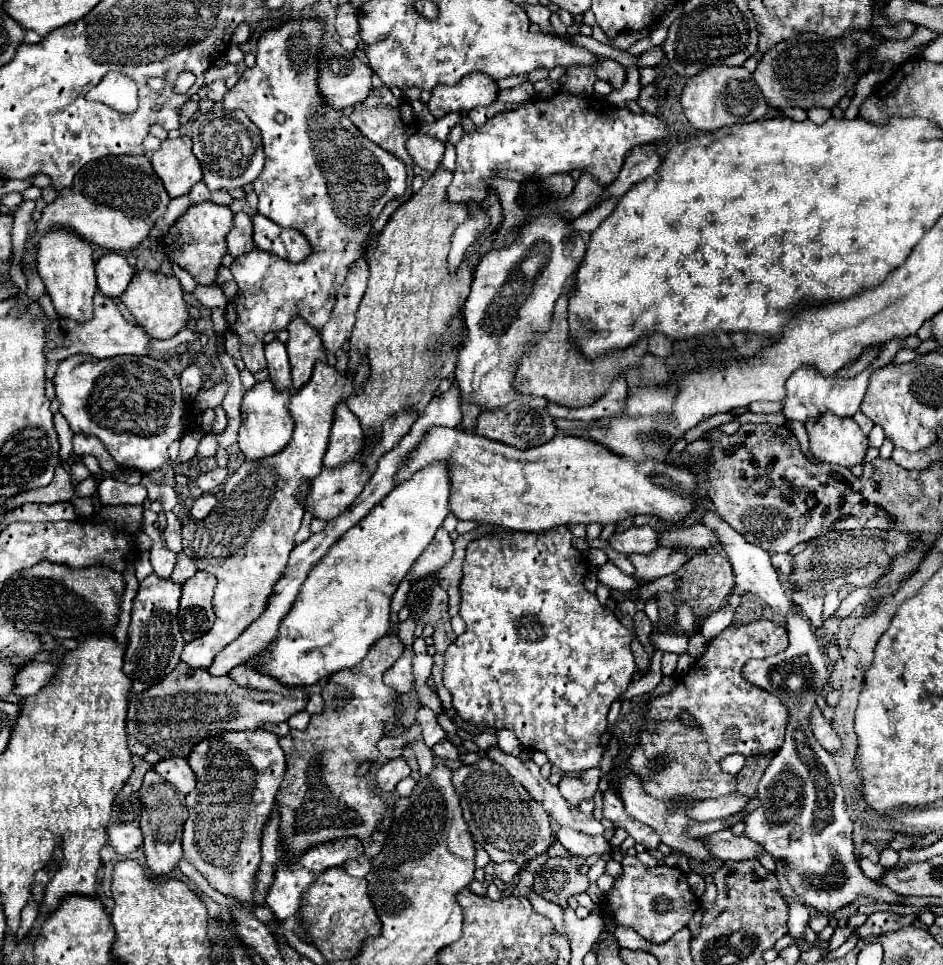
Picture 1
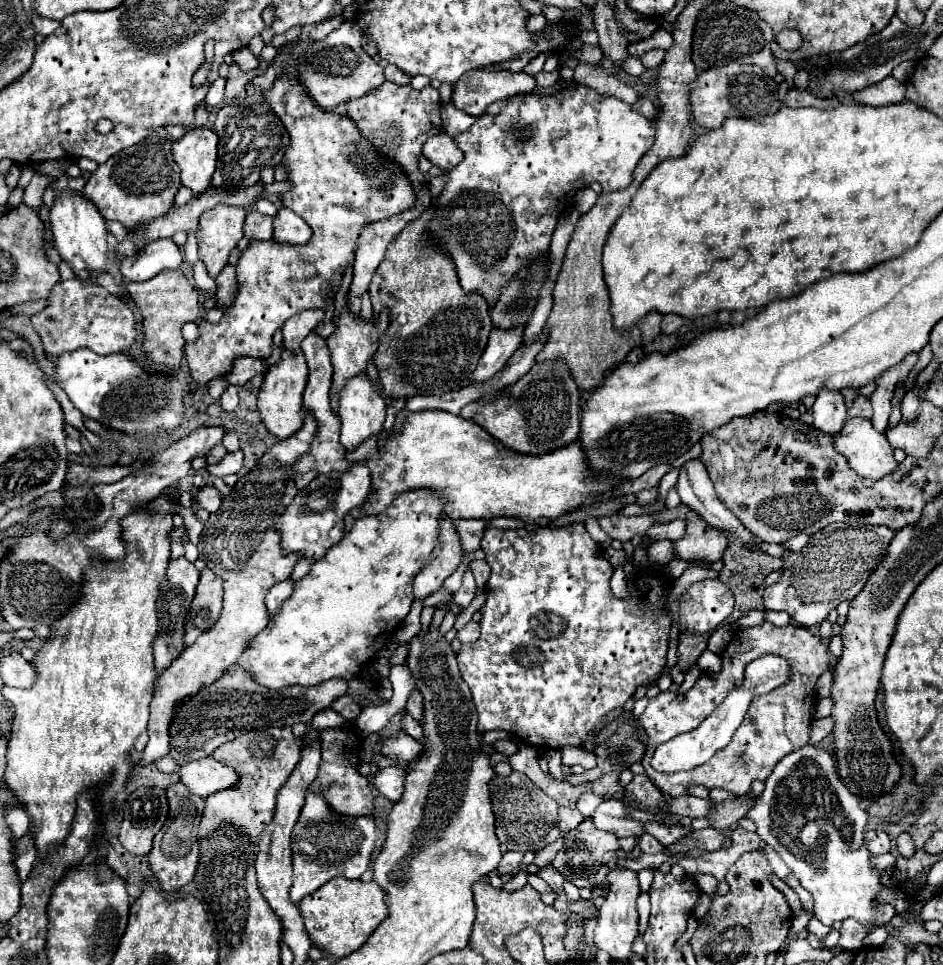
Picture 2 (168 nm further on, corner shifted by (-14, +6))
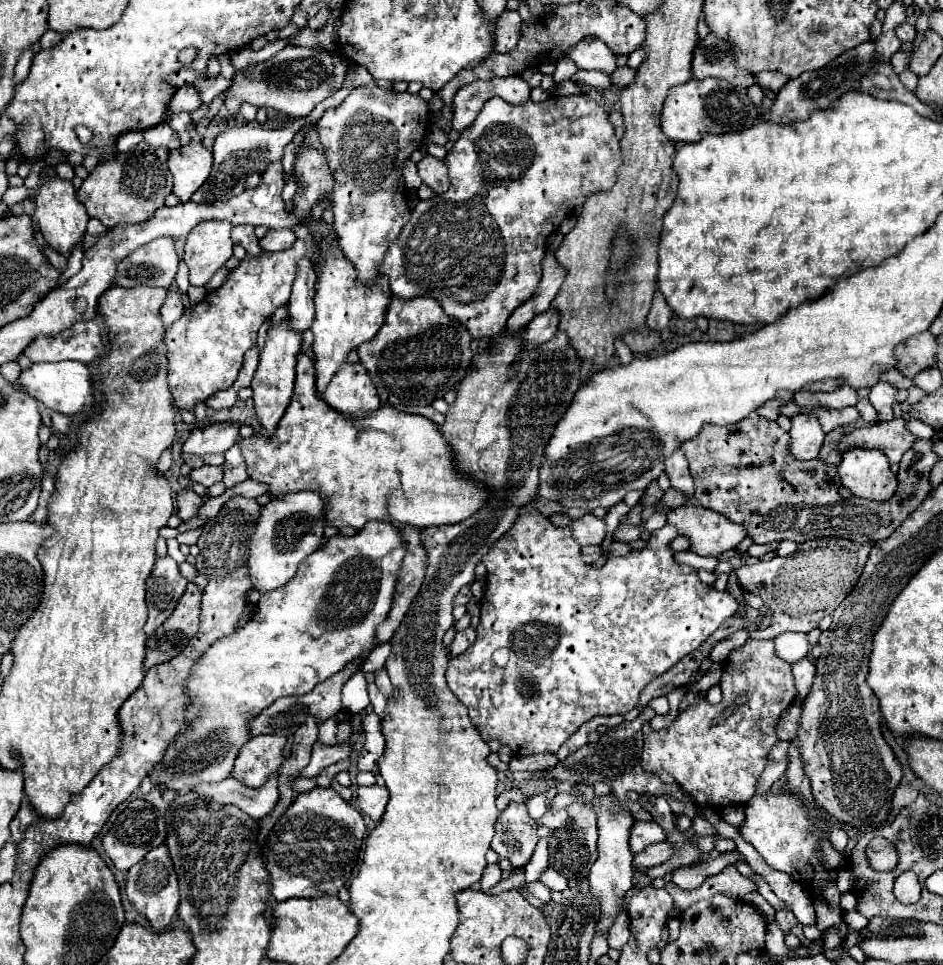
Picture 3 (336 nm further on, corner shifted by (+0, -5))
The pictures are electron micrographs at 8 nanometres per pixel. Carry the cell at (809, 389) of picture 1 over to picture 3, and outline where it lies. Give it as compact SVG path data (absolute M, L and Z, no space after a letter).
M796 415L792 417L790 429L790 455L800 461L816 459L824 443L824 431L814 415Z

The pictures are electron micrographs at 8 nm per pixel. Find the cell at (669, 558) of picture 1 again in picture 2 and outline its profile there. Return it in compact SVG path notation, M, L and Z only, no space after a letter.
M696 512L686 514L686 536L672 544L674 556L686 562L718 562L728 546L726 532L710 528Z

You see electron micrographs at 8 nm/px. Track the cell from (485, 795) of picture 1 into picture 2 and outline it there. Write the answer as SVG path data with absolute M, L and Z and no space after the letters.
M512 770L508 776L496 774L488 786L496 818L496 836L508 850L516 850L522 854L538 852L554 840L566 836L566 832L560 830L556 800L548 798L548 794L544 794L536 784L532 784L528 776L516 770Z

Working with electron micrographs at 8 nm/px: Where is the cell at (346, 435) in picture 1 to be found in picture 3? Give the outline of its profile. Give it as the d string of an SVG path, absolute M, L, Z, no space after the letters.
M360 361L342 365L322 393L322 399L346 417L366 417L380 407L376 387Z

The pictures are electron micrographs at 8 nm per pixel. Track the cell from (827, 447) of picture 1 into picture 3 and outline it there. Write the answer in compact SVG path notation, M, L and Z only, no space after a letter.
M850 449L842 455L842 463L838 465L838 475L842 477L842 485L848 487L856 497L872 499L872 501L888 501L896 491L896 475L890 471L890 463L876 449Z

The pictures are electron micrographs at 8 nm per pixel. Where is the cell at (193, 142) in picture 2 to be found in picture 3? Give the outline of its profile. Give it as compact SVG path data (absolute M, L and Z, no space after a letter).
M193 122L189 123L188 131L192 141L180 149L170 151L168 159L168 167L174 175L174 195L178 195L182 203L190 201L194 191L202 187L212 171L212 153L200 145L200 137L196 135Z

